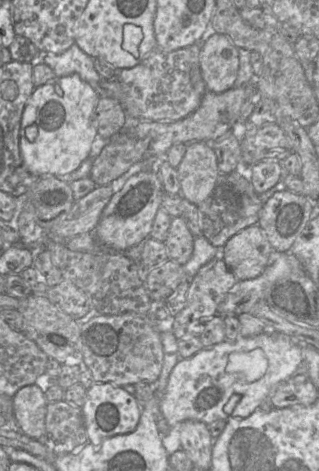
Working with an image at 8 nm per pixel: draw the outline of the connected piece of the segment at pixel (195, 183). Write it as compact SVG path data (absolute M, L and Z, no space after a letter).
M196 141L187 144L185 155L176 167L180 194L196 205L207 199L224 177L210 143Z

